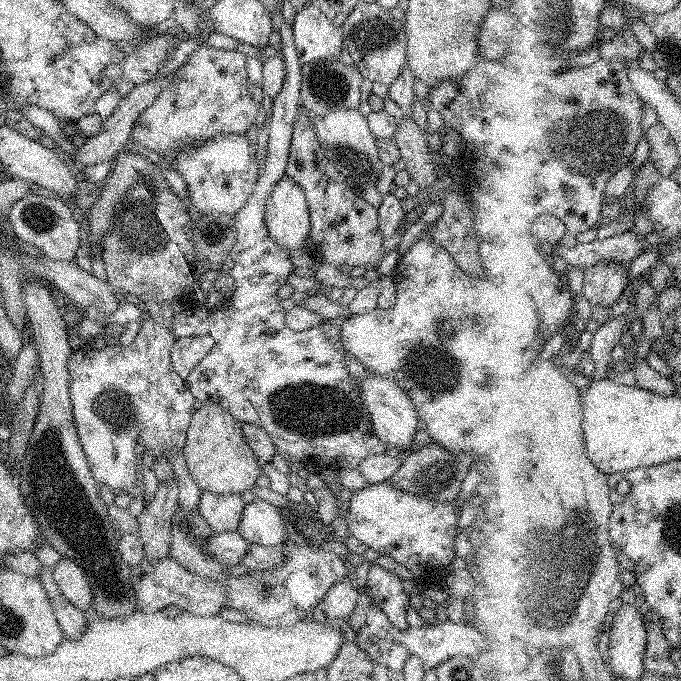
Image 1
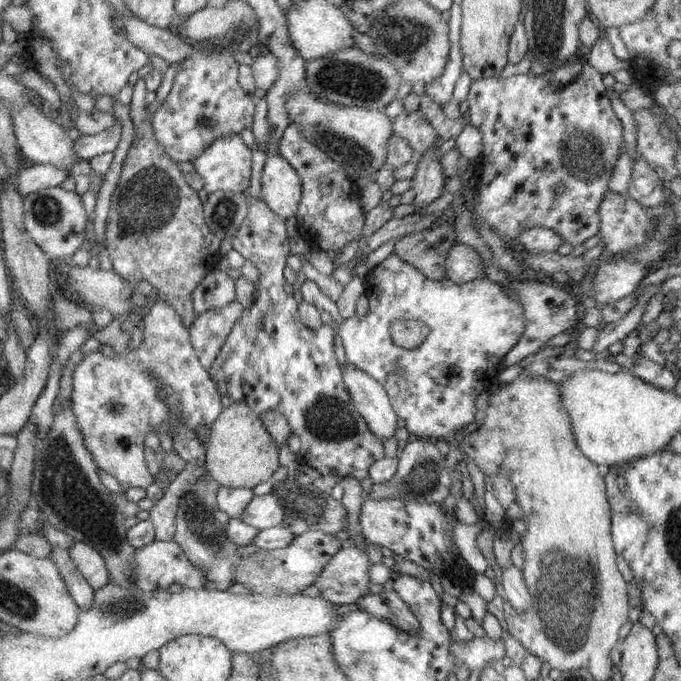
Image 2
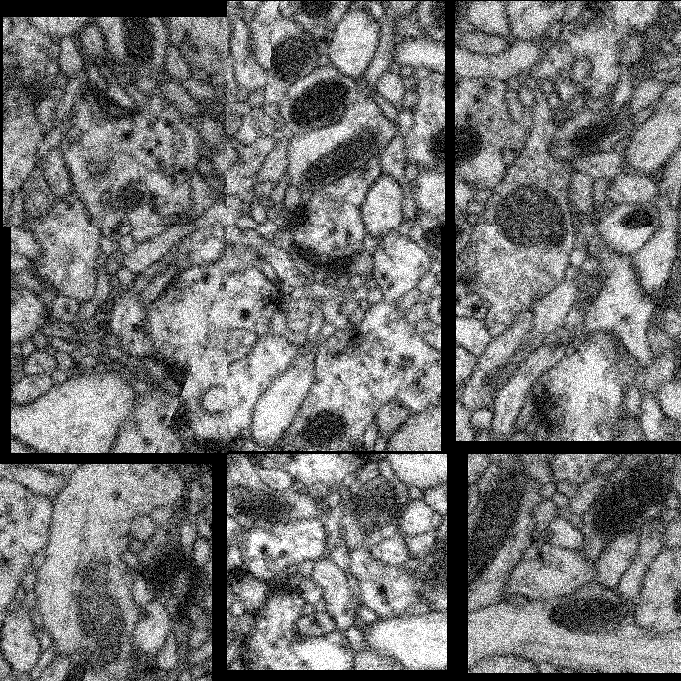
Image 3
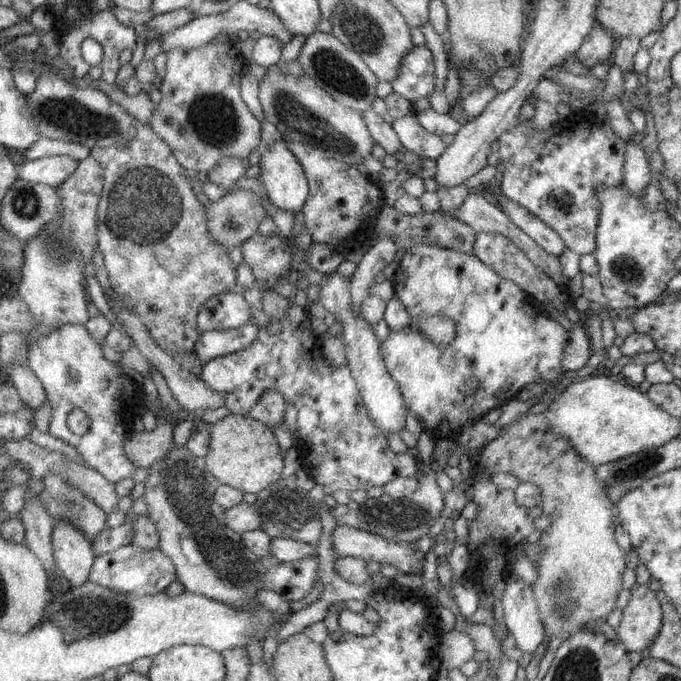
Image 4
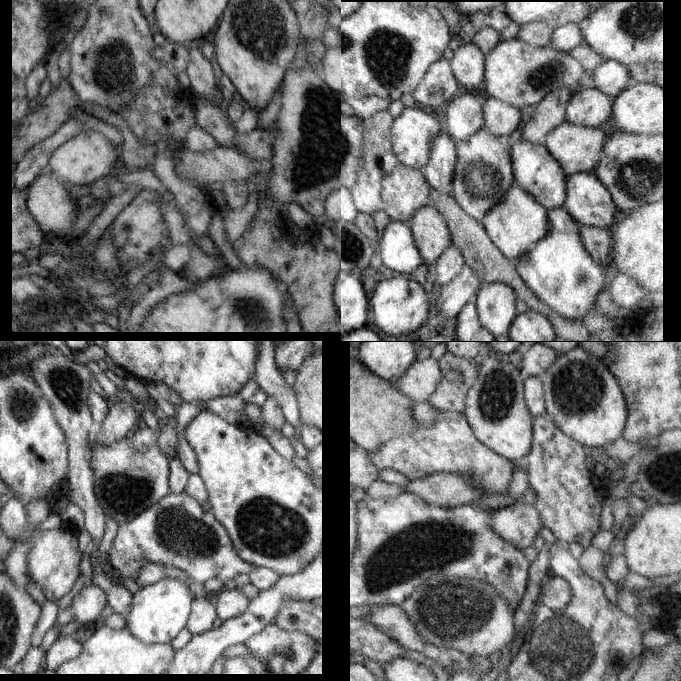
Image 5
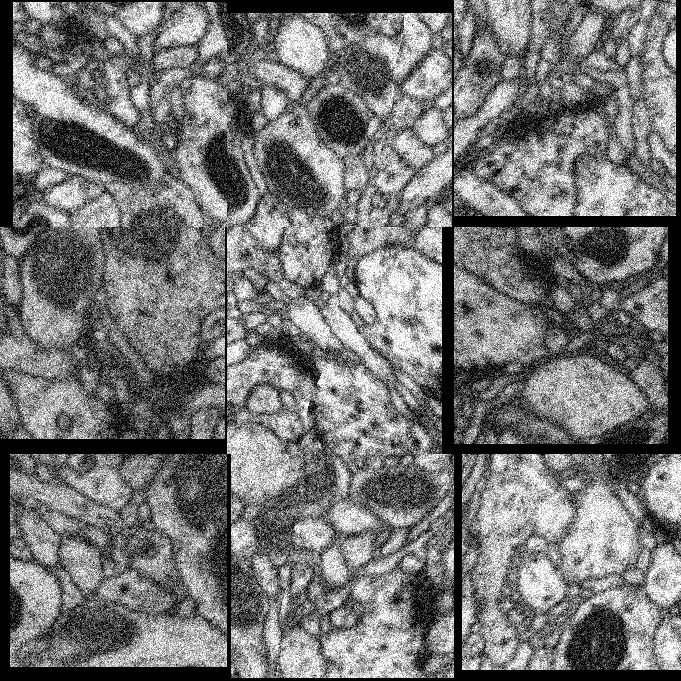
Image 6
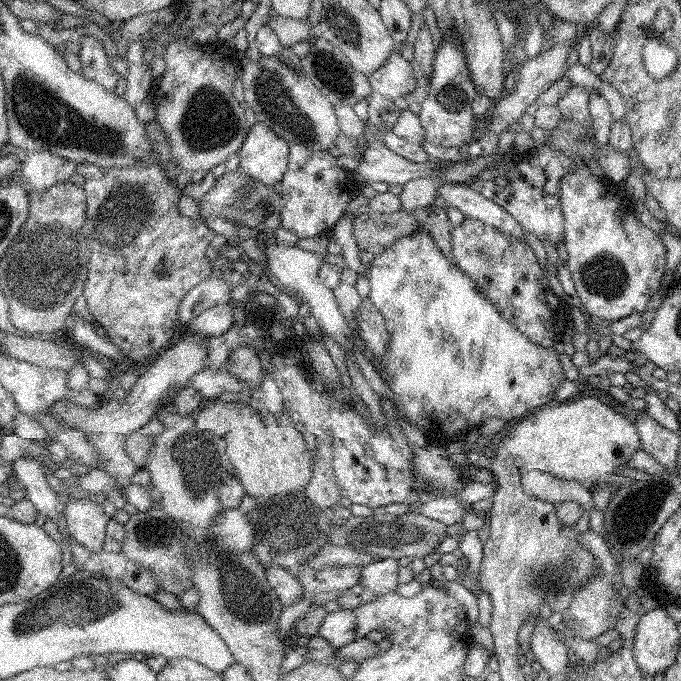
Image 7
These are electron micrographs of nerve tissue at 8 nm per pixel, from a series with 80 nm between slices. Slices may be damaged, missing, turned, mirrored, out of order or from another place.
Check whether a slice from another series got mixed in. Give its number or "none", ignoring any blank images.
5

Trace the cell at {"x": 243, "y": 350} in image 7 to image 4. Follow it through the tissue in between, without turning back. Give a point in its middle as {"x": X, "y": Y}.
{"x": 269, "y": 409}

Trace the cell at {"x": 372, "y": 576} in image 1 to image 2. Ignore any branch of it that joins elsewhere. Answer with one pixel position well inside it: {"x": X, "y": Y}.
{"x": 400, "y": 676}

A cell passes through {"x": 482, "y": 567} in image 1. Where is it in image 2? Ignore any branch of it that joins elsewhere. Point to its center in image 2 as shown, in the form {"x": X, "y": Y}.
{"x": 514, "y": 587}

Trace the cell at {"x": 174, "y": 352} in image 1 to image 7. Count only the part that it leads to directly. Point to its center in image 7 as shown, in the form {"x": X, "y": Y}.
{"x": 213, "y": 322}

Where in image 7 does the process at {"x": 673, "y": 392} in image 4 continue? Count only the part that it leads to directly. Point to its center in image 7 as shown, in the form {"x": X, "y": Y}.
{"x": 663, "y": 446}

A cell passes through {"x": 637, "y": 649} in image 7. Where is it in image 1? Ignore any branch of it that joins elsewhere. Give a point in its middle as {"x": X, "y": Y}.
{"x": 627, "y": 635}

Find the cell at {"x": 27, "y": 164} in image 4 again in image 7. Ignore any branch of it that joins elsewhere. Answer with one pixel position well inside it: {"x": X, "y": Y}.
{"x": 38, "y": 171}

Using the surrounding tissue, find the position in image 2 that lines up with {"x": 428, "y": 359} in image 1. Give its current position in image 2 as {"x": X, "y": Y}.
{"x": 395, "y": 362}

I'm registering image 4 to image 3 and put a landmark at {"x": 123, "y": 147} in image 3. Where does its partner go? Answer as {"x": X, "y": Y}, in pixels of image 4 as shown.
{"x": 570, "y": 151}

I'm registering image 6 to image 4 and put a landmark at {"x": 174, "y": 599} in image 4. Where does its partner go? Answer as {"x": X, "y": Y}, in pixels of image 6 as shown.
{"x": 184, "y": 619}

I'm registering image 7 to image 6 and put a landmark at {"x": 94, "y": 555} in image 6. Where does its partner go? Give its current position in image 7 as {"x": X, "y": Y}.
{"x": 101, "y": 525}

